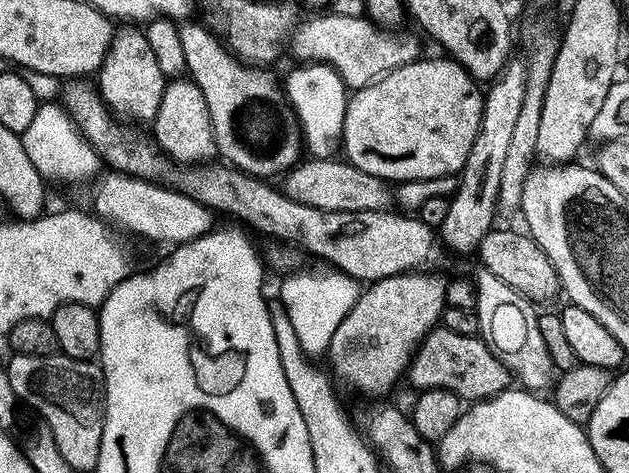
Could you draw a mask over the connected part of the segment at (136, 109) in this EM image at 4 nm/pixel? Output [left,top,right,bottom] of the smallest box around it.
[96,26,168,121]

